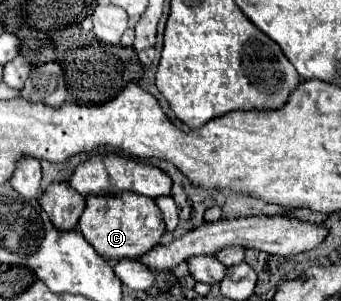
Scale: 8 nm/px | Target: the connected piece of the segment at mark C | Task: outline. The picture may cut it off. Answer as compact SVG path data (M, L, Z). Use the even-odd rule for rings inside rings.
M136 193L122 195L106 195L106 197L90 197L86 199L86 209L80 217L78 229L84 239L96 249L96 253L104 259L136 259L148 253L154 245L160 243L164 235L162 213L156 203L148 197L140 197Z

